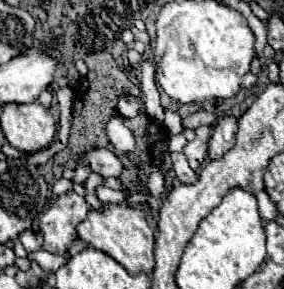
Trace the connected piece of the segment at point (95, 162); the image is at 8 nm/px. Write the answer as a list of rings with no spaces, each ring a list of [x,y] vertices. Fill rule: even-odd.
[[[93,146],[91,150],[87,150],[79,158],[79,164],[89,164],[91,172],[101,174],[103,178],[119,176],[123,172],[123,164],[117,158],[117,154],[113,154],[109,148],[101,148],[101,146]]]

